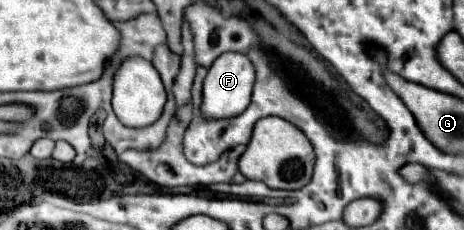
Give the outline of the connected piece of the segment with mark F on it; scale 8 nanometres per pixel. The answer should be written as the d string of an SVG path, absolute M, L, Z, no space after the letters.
M242 53L220 55L212 63L212 67L208 69L208 75L204 79L200 113L204 113L204 117L212 117L212 119L238 117L248 107L248 101L252 95L252 85L254 85L254 67L246 55L242 55Z

